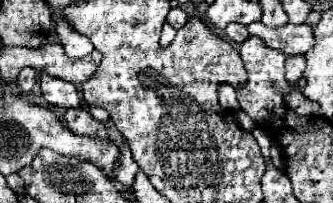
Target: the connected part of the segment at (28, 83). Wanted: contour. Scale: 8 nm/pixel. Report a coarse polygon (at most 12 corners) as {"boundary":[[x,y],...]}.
{"boundary":[[23,70],[17,78],[21,92],[31,92],[37,84],[35,70]]}

